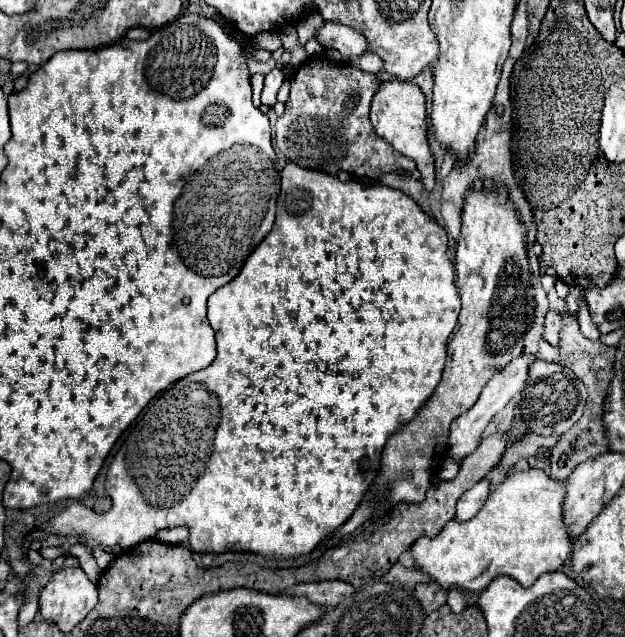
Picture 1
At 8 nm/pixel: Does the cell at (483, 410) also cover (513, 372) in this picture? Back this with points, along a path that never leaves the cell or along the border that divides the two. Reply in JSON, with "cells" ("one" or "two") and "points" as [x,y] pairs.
{"cells":"one","points":[[503,394]]}

